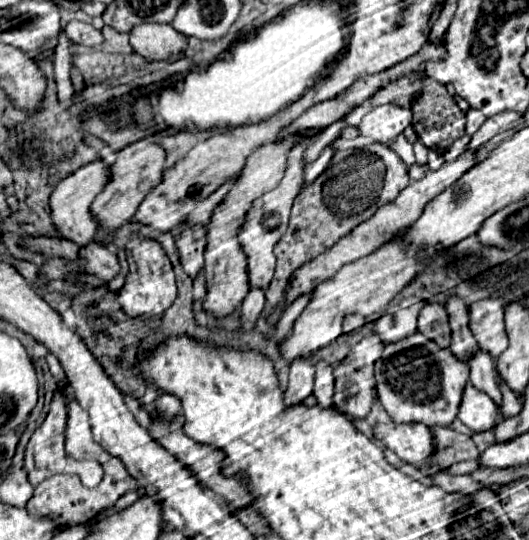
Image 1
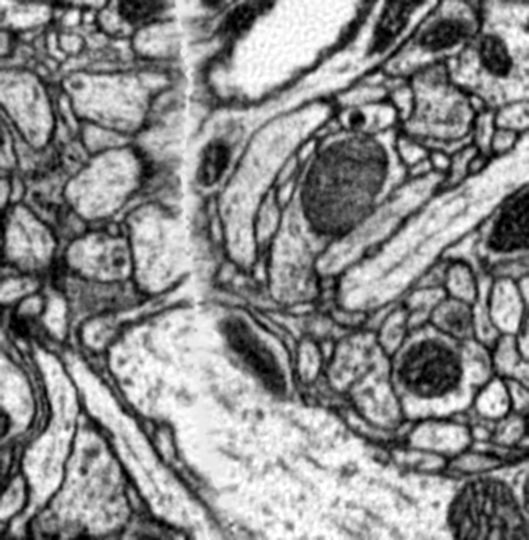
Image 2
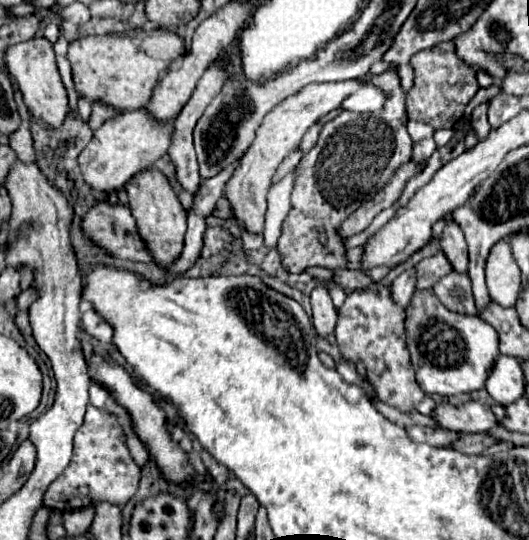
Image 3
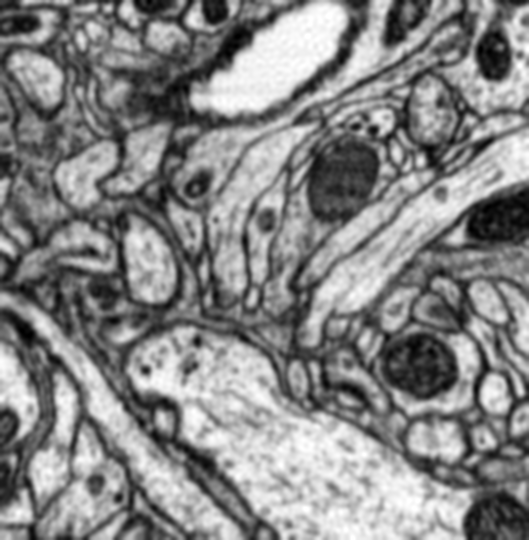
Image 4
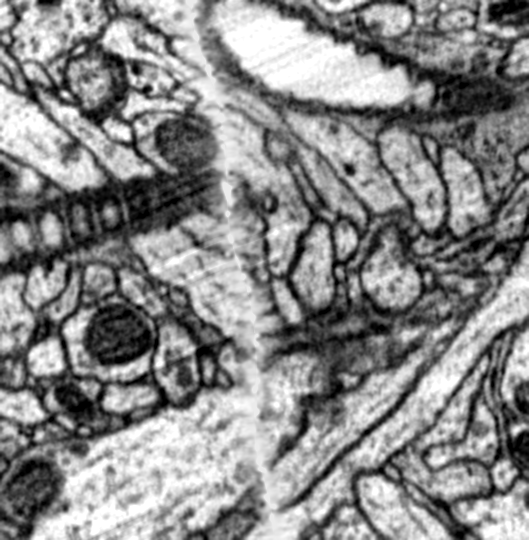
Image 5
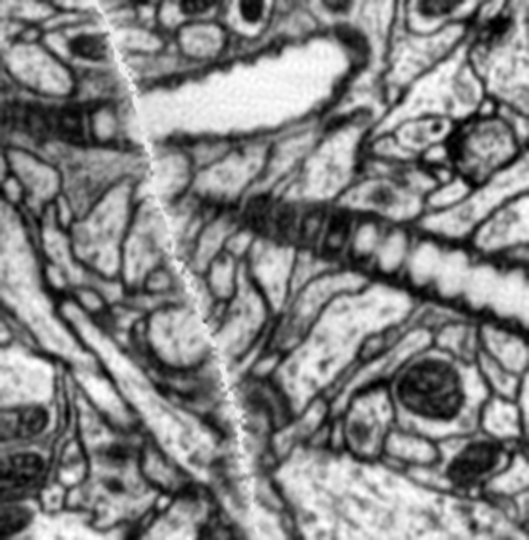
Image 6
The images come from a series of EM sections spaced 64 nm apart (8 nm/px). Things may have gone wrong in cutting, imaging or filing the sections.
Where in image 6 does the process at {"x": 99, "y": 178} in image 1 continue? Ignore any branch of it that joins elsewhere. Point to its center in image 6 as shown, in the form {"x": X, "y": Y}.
{"x": 98, "y": 241}

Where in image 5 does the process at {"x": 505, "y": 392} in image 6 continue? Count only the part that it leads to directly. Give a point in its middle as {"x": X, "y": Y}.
{"x": 67, "y": 303}

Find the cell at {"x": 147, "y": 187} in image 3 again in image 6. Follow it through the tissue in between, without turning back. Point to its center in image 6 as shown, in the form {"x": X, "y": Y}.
{"x": 180, "y": 335}

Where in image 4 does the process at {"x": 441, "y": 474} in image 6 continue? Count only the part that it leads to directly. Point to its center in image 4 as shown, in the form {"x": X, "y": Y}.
{"x": 484, "y": 439}

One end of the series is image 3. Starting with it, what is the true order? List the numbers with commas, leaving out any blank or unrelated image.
3, 2, 4, 1, 5, 6

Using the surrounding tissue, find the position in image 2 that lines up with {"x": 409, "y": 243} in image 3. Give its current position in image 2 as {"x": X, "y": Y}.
{"x": 405, "y": 275}

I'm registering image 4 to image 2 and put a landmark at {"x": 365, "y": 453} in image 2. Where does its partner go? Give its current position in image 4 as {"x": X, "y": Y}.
{"x": 379, "y": 455}

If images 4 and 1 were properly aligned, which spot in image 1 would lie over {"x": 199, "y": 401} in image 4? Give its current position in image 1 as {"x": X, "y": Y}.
{"x": 198, "y": 402}

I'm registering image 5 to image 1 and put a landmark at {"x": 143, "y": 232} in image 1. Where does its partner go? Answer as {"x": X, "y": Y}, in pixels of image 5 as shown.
{"x": 393, "y": 208}

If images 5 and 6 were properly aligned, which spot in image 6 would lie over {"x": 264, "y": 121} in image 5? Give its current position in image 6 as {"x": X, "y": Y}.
{"x": 305, "y": 149}

